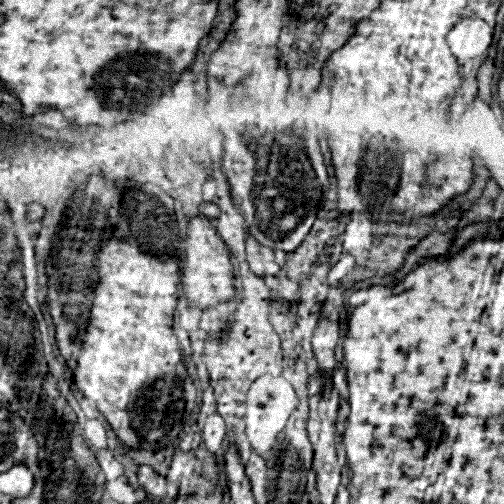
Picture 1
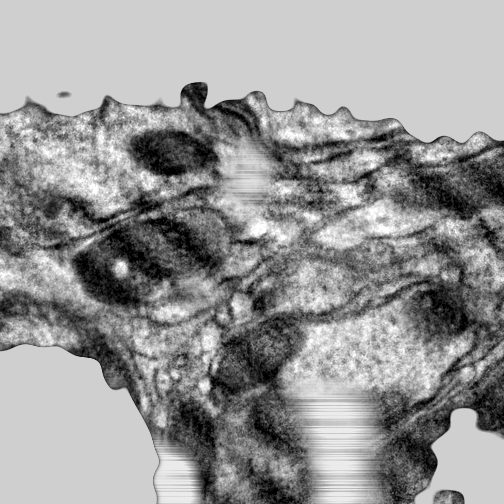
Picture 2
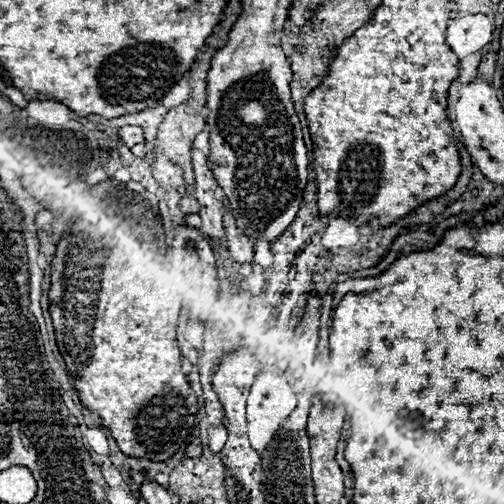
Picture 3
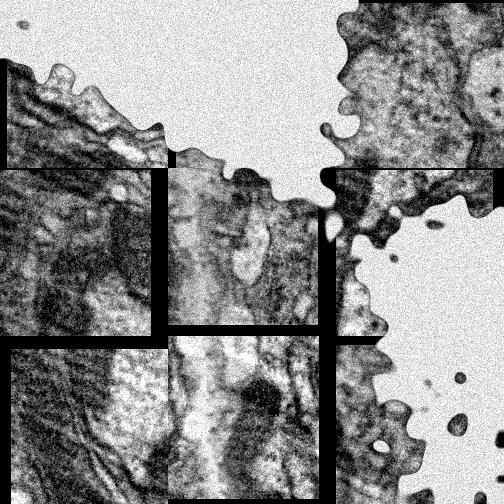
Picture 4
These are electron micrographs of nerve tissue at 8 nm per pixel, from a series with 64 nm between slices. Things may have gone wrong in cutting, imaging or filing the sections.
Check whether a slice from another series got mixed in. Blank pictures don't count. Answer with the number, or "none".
none

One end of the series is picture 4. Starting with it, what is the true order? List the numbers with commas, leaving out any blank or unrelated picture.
4, 2, 3, 1

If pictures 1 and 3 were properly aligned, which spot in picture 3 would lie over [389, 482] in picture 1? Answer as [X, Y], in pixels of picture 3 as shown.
[389, 488]

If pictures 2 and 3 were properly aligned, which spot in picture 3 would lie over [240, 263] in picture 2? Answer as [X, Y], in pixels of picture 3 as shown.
[235, 233]

